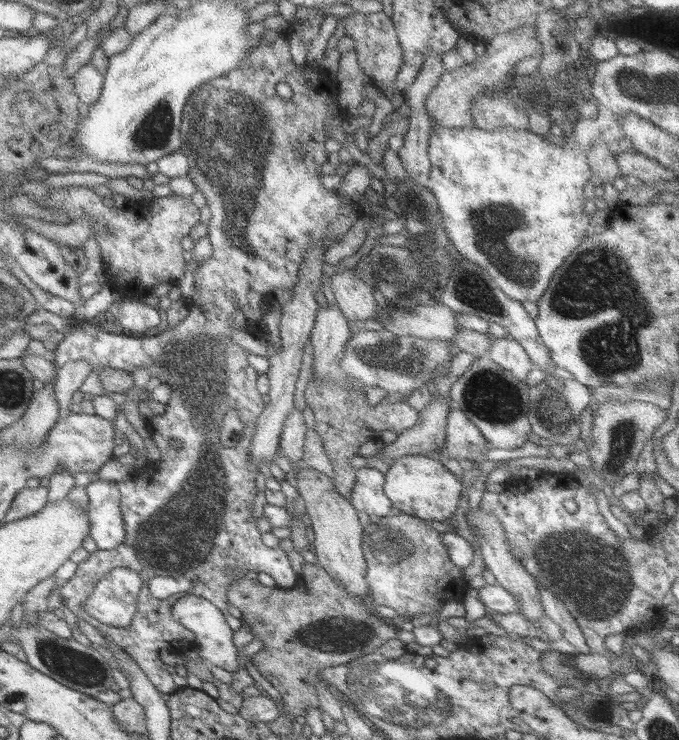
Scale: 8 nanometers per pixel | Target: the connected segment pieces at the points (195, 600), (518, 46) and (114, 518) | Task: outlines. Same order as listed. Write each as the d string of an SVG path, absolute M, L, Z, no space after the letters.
M187 594L183 598L175 600L170 606L170 613L175 622L193 633L193 638L197 643L197 648L195 647L194 651L204 663L217 666L221 670L227 670L231 674L237 671L237 658L235 657L237 648L231 642L233 632L227 626L224 614L214 604L199 596Z
M522 26L514 32L505 32L493 36L483 44L485 52L476 56L471 63L463 67L443 71L439 80L435 82L433 91L425 100L425 111L431 117L432 128L469 128L471 116L469 106L475 96L500 90L507 82L509 73L513 70L514 64L527 57L539 59L542 56L542 47L536 38L536 32L528 26Z
M93 481L84 487L89 538L99 550L110 551L125 539L115 482Z

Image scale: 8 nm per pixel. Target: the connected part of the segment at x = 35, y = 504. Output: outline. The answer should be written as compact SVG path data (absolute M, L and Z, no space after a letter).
M24 486L15 494L9 509L5 512L2 522L9 523L27 516L35 515L46 506L47 490L45 488L28 488Z

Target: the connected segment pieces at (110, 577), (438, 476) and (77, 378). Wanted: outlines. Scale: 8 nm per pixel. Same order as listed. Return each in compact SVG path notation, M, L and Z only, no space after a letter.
M113 568L98 581L83 609L103 625L125 628L136 611L136 599L143 587L140 577L127 568Z
M432 455L401 456L389 466L384 474L383 495L399 513L413 516L421 521L443 522L453 517L460 499L460 481L448 472Z
M85 361L67 362L57 369L57 375L52 383L53 395L59 407L59 419L71 413L69 407L75 401L74 394L90 371L89 363Z

